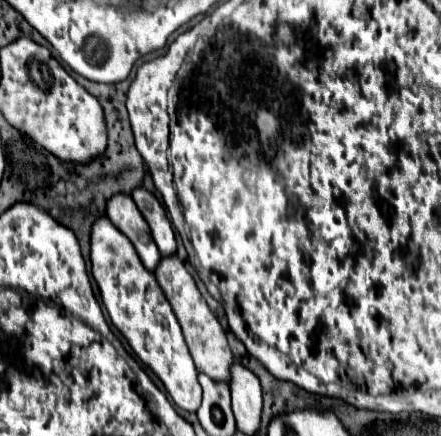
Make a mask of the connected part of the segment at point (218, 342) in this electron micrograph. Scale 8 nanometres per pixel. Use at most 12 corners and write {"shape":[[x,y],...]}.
{"shape":[[177,256],[161,280],[197,370],[229,382],[233,354]]}

